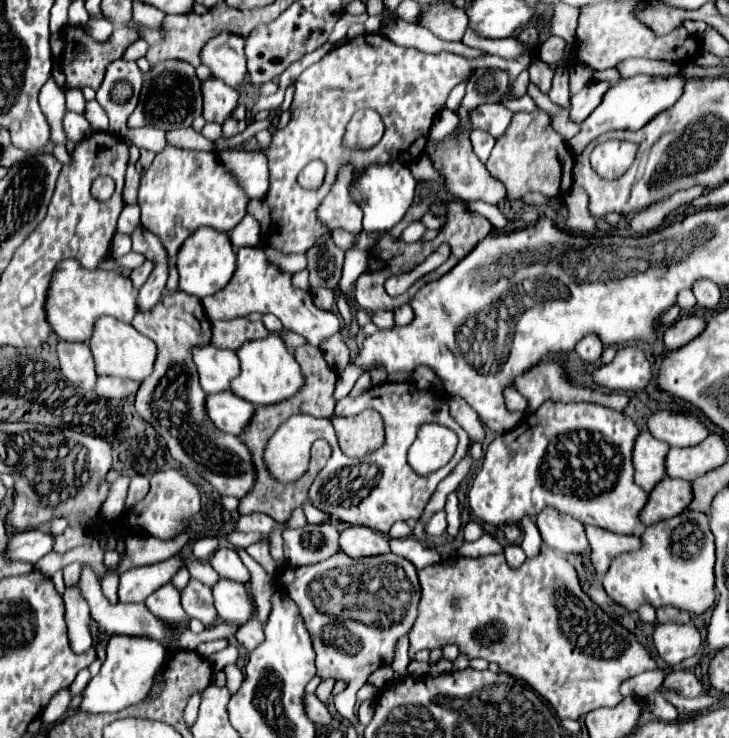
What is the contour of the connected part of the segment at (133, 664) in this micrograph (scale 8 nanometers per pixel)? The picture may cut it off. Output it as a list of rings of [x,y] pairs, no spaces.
[[[111,637],[107,645],[107,659],[99,671],[99,675],[91,677],[83,691],[83,699],[79,705],[81,713],[97,715],[97,713],[117,713],[129,705],[139,703],[153,685],[153,675],[165,661],[167,649],[151,641],[149,637]]]

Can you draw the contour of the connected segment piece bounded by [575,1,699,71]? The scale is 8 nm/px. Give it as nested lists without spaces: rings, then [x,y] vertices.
[[[617,1],[617,3],[597,3],[585,5],[579,13],[579,27],[577,27],[577,41],[575,41],[575,55],[581,63],[591,65],[593,69],[609,69],[615,67],[619,61],[629,57],[647,57],[647,59],[675,59],[675,51],[679,47],[687,47],[691,55],[697,53],[697,41],[687,33],[685,27],[657,37],[647,25],[643,25],[633,15],[633,5],[637,1]]]

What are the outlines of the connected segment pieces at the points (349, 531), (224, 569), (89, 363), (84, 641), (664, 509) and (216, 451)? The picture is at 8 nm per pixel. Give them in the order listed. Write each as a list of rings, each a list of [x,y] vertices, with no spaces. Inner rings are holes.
[[[345,527],[339,531],[339,545],[341,545],[341,553],[345,551],[349,557],[369,557],[369,555],[381,555],[387,553],[387,539],[385,535],[371,531],[367,527]]]
[[[219,547],[211,559],[209,559],[209,565],[225,579],[233,579],[237,583],[245,583],[249,579],[249,571],[245,569],[245,565],[241,563],[241,559],[237,557],[235,549],[231,547]]]
[[[59,341],[57,343],[57,357],[61,373],[75,385],[83,387],[85,391],[91,391],[97,379],[93,355],[87,343],[71,343],[71,341]]]
[[[79,583],[73,587],[67,587],[63,593],[65,601],[65,621],[69,629],[69,643],[75,653],[83,653],[91,647],[91,633],[89,633],[89,605],[81,597]]]
[[[665,477],[661,479],[661,485],[657,485],[653,493],[649,493],[649,501],[645,503],[645,509],[641,509],[639,519],[643,525],[653,525],[661,519],[675,517],[689,507],[691,499],[693,493],[689,481]]]
[[[183,291],[167,293],[153,311],[139,313],[131,325],[157,345],[153,373],[141,383],[141,389],[137,389],[137,413],[165,439],[173,459],[179,461],[187,471],[205,479],[219,495],[243,497],[255,481],[251,455],[239,437],[219,431],[205,415],[205,393],[189,357],[191,347],[207,345],[211,341],[211,323],[205,317],[201,301]],[[191,445],[193,451],[187,451]]]

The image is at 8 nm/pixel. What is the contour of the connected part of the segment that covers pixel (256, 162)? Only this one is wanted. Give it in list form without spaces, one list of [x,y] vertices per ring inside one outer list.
[[[235,147],[221,149],[217,155],[251,199],[262,199],[265,196],[269,188],[269,169],[263,153],[247,153]]]

